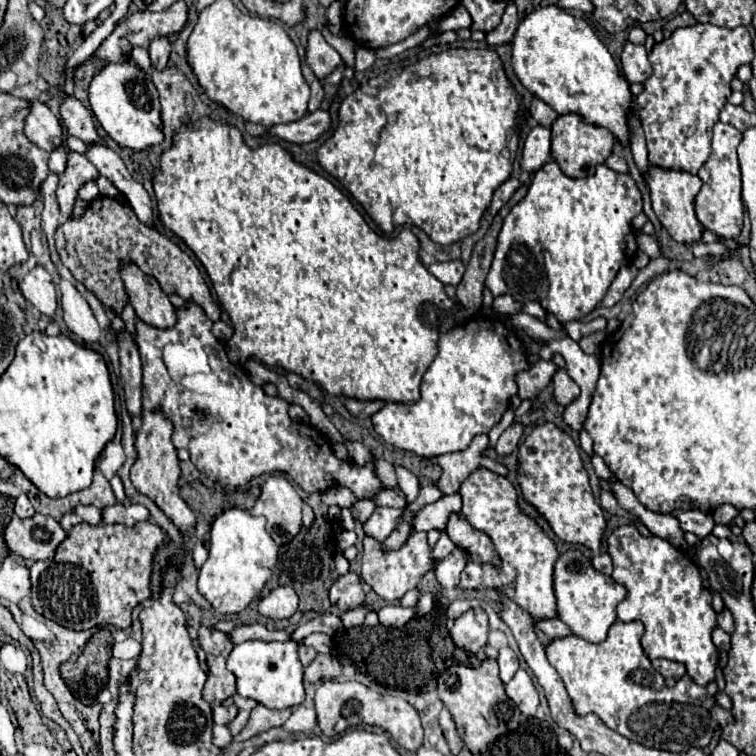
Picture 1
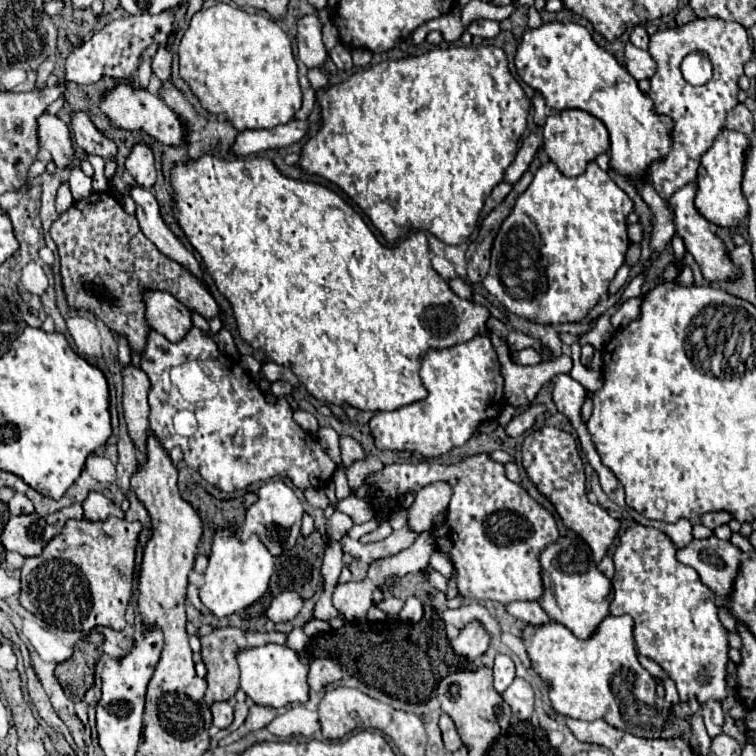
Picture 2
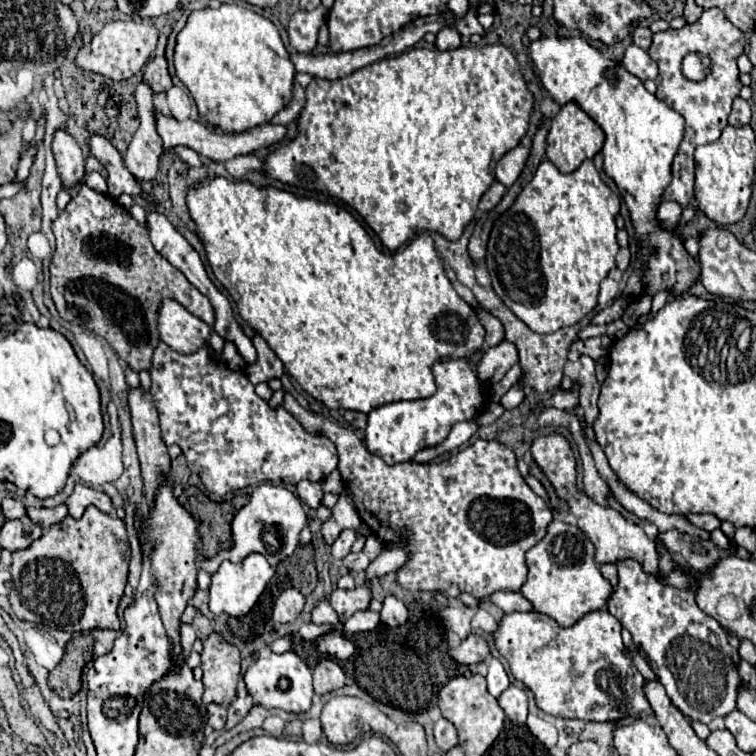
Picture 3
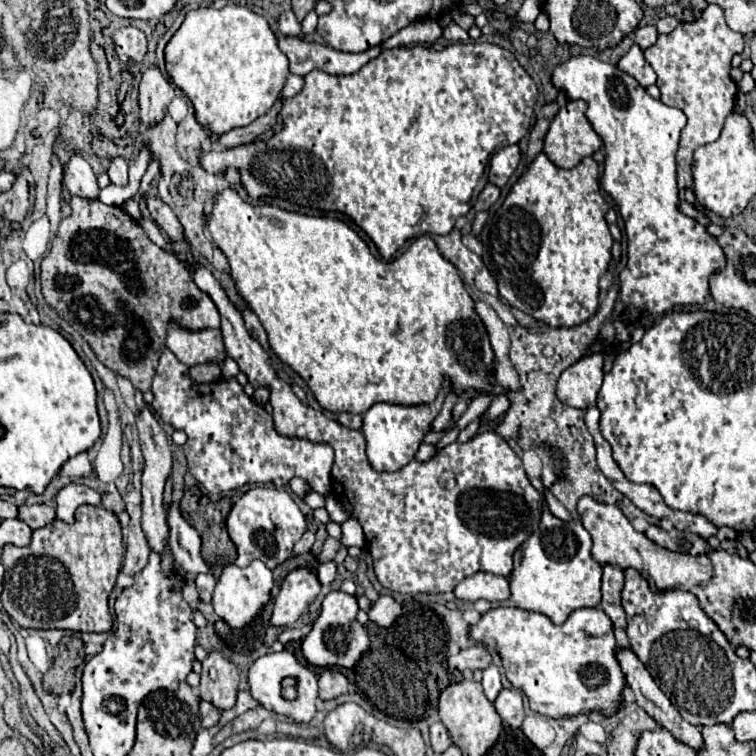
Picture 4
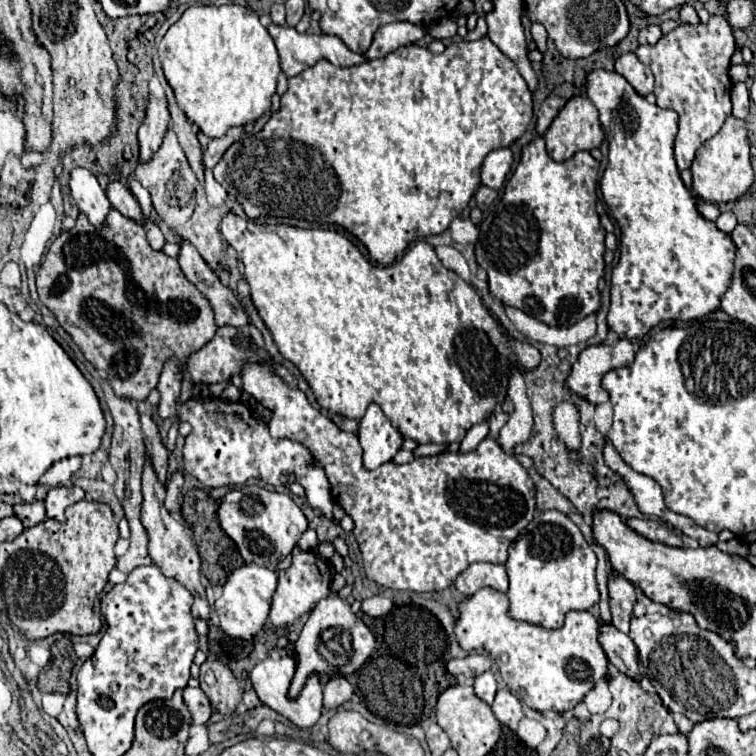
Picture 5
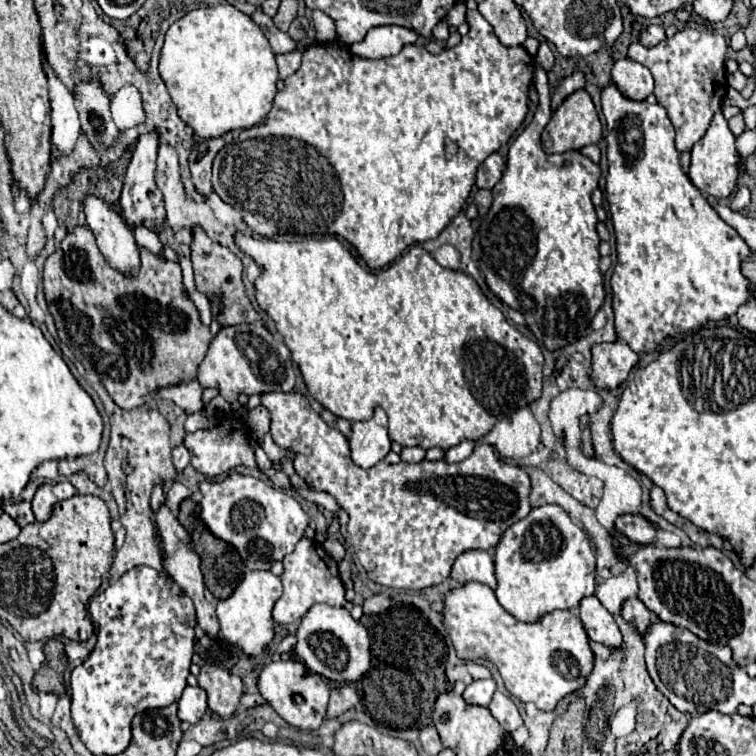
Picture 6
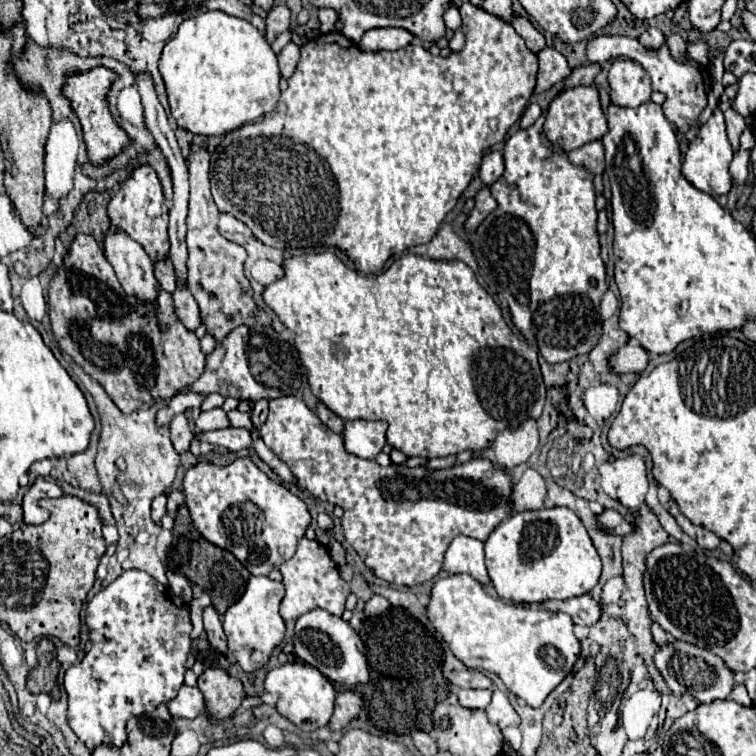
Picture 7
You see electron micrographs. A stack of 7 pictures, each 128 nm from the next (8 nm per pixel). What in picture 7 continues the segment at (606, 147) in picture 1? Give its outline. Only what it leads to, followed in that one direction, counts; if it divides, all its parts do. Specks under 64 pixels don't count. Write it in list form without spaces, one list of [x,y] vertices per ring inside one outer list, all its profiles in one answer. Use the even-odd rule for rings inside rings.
[[[574,86],[574,88],[562,90],[548,106],[544,132],[552,144],[560,146],[562,142],[562,148],[566,152],[580,148],[592,140],[600,140],[608,132],[608,124],[606,124],[604,110],[600,106],[598,88],[596,86]]]

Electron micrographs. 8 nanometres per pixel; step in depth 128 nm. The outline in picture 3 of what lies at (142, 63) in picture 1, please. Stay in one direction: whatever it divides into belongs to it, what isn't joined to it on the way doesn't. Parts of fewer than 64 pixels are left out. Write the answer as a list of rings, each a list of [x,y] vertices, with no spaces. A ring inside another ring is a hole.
[[[138,84],[134,94],[136,94],[136,104],[138,104],[140,126],[134,132],[134,138],[128,146],[124,162],[136,180],[146,182],[146,180],[152,180],[156,176],[160,156],[167,150],[162,150],[162,140],[156,132],[152,90],[146,84]],[[176,146],[170,148],[168,151],[178,156],[182,156],[182,160],[184,160],[186,164],[190,164],[190,166],[202,166],[202,164],[204,164],[204,162],[202,162],[202,158],[200,158],[200,154],[198,154],[196,150],[188,148],[188,146]]]

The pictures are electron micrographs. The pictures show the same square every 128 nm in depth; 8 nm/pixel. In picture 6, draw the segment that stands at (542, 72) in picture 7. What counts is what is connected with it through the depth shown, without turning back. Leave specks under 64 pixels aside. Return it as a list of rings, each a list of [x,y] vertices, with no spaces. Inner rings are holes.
[[[542,42],[540,48],[538,48],[538,54],[536,54],[536,66],[544,68],[546,72],[550,72],[552,66],[554,66],[554,54],[552,54],[552,50],[548,48],[546,42]]]

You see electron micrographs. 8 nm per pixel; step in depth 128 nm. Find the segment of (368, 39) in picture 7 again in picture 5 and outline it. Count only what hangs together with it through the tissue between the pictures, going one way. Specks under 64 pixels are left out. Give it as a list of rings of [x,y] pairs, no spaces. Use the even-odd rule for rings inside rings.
[[[404,22],[386,24],[386,26],[376,30],[370,48],[364,52],[364,58],[366,60],[384,58],[386,54],[390,54],[392,50],[396,50],[400,46],[418,42],[424,34],[426,34],[426,30],[416,26],[416,24],[404,24]]]

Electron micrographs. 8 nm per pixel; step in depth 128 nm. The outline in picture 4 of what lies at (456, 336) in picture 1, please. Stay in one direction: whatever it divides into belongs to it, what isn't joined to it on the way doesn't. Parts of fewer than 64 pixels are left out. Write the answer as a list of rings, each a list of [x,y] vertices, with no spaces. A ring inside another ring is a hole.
[[[448,382],[444,384],[444,388],[440,390],[436,402],[432,404],[424,404],[424,406],[396,406],[396,404],[374,404],[366,414],[364,414],[364,438],[366,438],[366,452],[368,452],[368,460],[370,466],[378,472],[394,472],[400,470],[404,464],[408,464],[410,460],[414,460],[414,454],[422,442],[422,436],[430,430],[432,420],[438,416],[442,402],[446,398],[446,394],[450,392]]]

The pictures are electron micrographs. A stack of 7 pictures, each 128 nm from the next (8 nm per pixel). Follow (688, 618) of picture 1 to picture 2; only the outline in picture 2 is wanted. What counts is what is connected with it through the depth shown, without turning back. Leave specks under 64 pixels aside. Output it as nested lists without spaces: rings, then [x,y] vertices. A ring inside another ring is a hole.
[[[632,524],[618,540],[614,552],[616,574],[614,600],[610,614],[630,614],[634,620],[634,642],[640,654],[648,656],[674,680],[680,700],[696,700],[704,706],[708,700],[726,698],[728,668],[728,632],[718,620],[716,594],[702,584],[698,572],[676,560],[672,540],[642,524]]]

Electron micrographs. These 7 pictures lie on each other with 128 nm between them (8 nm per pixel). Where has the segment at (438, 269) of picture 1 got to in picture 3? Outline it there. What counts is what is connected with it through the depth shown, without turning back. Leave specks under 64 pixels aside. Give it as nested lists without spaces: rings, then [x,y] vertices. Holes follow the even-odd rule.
[[[480,308],[478,318],[480,318],[480,322],[486,328],[486,346],[500,344],[504,340],[504,328],[502,328],[500,320],[496,320],[494,316],[488,316],[488,312],[484,308]],[[518,382],[518,384],[514,384],[514,386],[502,396],[500,404],[502,404],[504,408],[516,408],[522,400],[524,400],[524,390],[522,390],[522,382]]]

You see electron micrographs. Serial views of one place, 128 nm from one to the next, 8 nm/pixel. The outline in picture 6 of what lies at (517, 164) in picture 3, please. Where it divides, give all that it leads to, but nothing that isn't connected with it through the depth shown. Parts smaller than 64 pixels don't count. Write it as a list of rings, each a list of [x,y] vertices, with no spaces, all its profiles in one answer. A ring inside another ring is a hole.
[[[498,152],[490,154],[490,156],[482,162],[482,166],[478,168],[476,186],[478,186],[478,188],[488,188],[488,190],[492,190],[494,184],[502,178],[504,164],[506,164],[506,162],[504,162],[504,158],[502,158]]]

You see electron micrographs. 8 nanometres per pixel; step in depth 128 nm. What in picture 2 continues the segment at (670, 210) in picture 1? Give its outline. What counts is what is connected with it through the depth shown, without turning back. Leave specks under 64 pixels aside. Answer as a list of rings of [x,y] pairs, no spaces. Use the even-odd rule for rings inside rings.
[[[686,184],[684,188],[680,188],[672,198],[670,198],[670,206],[674,208],[674,224],[676,224],[676,232],[684,238],[686,250],[694,256],[694,260],[698,262],[704,280],[708,282],[726,282],[726,280],[736,280],[740,276],[740,268],[732,262],[732,258],[726,252],[724,242],[718,238],[716,232],[710,230],[710,222],[700,216],[700,212],[694,206],[694,194],[696,194],[696,186],[694,184]]]

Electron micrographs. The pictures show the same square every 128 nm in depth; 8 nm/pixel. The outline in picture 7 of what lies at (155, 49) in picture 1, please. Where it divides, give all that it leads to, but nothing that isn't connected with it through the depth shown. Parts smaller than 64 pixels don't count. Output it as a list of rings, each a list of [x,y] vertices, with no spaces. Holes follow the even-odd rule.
[[[150,166],[136,168],[130,178],[122,184],[122,188],[112,196],[108,204],[108,216],[116,230],[126,232],[130,238],[134,238],[138,244],[144,246],[150,260],[160,262],[168,256],[168,208],[164,206],[164,196],[160,182],[156,178],[156,172]]]

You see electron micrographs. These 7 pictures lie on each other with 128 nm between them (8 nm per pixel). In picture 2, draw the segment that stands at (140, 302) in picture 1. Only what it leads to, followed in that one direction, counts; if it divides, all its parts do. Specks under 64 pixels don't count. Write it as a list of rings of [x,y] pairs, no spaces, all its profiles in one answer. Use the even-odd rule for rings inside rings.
[[[144,292],[146,318],[152,330],[170,342],[180,342],[192,324],[192,312],[168,292]]]

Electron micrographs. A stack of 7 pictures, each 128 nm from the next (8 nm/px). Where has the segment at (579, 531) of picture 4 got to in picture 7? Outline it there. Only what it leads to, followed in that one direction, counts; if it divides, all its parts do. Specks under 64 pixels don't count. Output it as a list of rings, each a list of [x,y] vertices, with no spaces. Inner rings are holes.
[[[544,508],[512,514],[500,522],[486,544],[486,568],[496,594],[512,602],[566,600],[588,594],[600,578],[600,556],[570,508]]]

